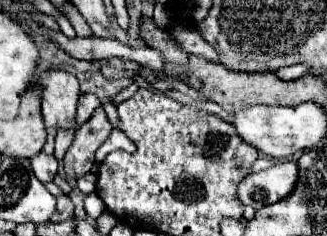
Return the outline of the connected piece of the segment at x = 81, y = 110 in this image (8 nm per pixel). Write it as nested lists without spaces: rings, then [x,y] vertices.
[[[82,94],[80,100],[78,100],[78,114],[76,114],[76,122],[82,124],[86,122],[94,110],[100,106],[100,100],[94,96],[94,94]]]

